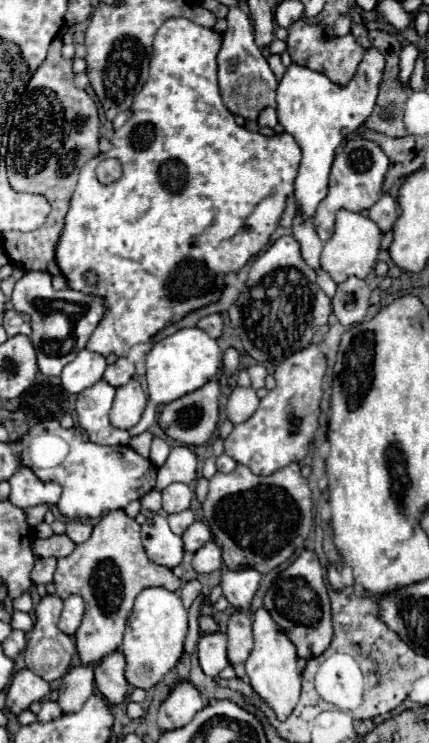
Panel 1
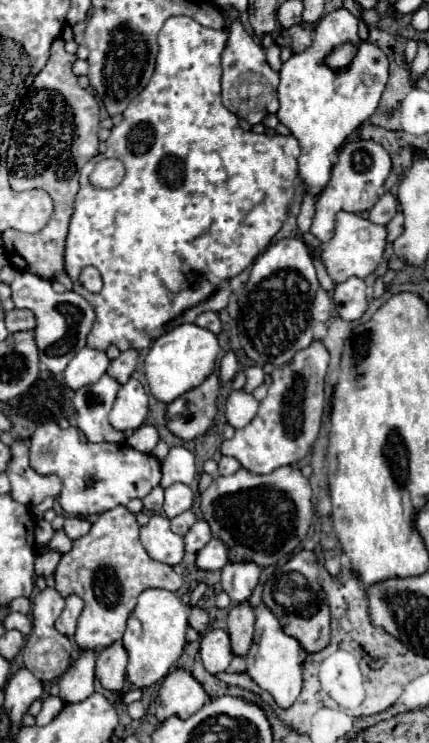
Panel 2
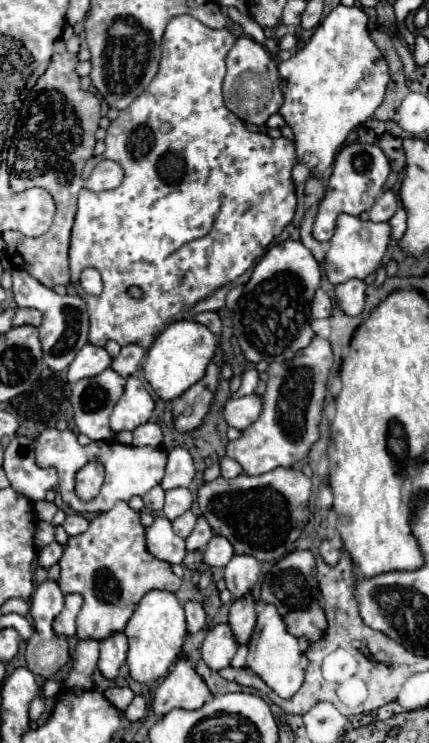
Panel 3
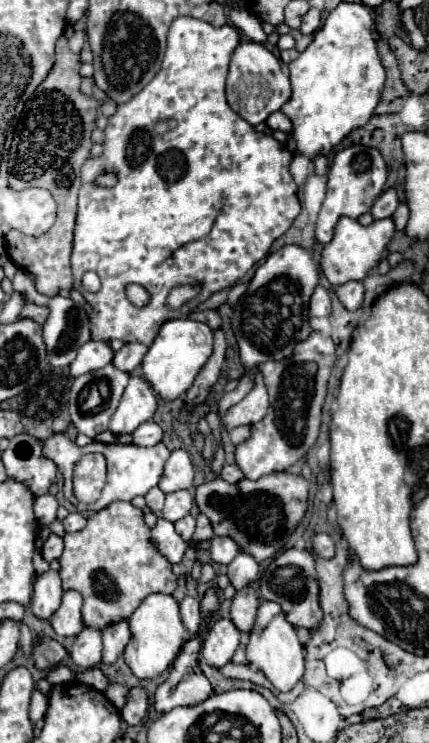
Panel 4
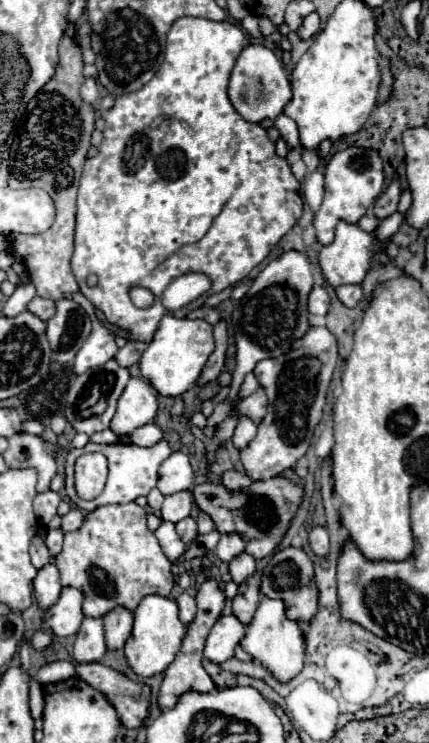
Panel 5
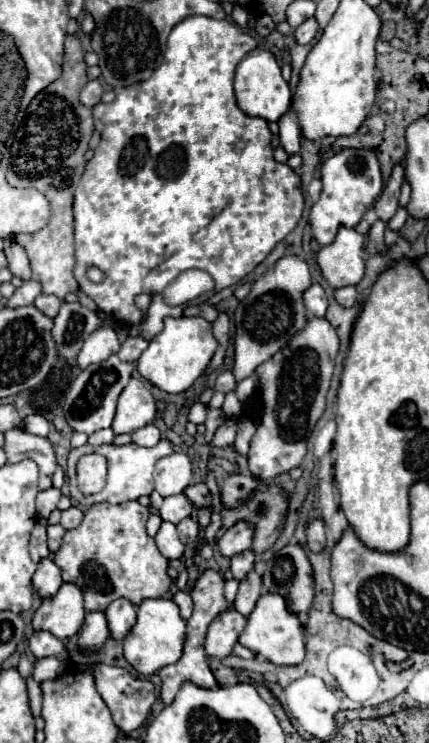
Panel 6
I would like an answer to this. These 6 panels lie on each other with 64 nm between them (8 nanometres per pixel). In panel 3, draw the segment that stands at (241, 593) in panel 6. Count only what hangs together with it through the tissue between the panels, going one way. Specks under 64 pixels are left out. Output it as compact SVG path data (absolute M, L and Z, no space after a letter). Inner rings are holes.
M248 592L244 598L236 598L230 604L230 618L228 618L232 632L240 644L246 644L250 640L250 634L256 626L256 600Z

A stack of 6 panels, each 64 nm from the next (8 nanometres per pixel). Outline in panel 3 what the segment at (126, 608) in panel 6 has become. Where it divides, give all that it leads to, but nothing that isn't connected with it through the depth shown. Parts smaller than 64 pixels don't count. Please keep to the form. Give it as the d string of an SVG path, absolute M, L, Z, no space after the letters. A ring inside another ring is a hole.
M116 632L104 642L100 642L100 660L98 668L106 678L116 678L120 664L126 660L126 650L128 650L128 638L124 632Z

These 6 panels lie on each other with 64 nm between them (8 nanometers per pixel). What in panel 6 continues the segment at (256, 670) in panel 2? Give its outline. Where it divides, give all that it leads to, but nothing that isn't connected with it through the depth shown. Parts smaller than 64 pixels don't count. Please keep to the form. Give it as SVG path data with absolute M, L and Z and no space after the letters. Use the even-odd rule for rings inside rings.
M262 594L256 602L256 608L248 616L248 624L240 634L240 644L254 650L274 664L298 664L304 660L304 626L296 614L286 608L280 594Z

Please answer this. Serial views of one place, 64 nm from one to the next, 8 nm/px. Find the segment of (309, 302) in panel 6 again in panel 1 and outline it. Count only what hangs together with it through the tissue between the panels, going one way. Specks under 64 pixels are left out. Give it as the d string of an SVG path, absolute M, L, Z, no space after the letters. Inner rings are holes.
M318 290L318 294L316 294L316 302L314 302L312 314L314 314L314 324L318 328L324 326L328 322L330 314L332 314L332 302L330 302L330 298L322 290Z

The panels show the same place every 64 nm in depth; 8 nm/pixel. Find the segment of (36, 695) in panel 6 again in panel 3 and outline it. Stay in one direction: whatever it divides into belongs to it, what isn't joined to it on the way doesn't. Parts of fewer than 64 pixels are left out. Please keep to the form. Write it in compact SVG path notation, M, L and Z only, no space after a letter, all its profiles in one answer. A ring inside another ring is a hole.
M36 696L36 698L32 700L32 704L30 704L30 720L36 722L36 720L44 714L44 710L46 710L44 698L42 698L42 696Z

